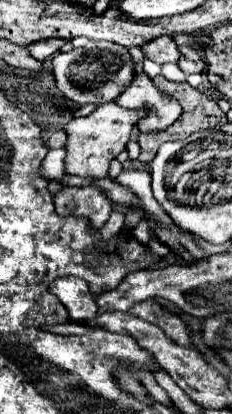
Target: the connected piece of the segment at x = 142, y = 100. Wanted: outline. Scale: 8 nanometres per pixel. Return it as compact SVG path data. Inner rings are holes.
M129 52L133 60L133 80L127 86L125 92L113 100L115 104L121 104L121 108L147 108L147 114L143 120L139 120L137 128L141 132L151 132L151 130L163 130L165 126L171 126L179 116L181 116L181 104L175 98L163 96L151 82L151 78L143 70L143 56L141 52Z

